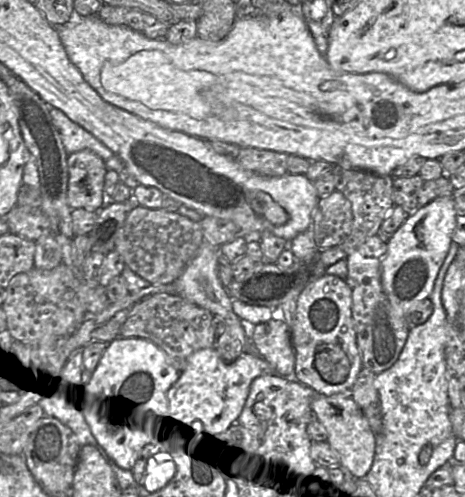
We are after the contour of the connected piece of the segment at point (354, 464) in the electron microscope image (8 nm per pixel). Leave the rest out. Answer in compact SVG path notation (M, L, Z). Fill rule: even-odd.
M316 394L311 408L327 431L327 442L340 461L341 468L352 481L361 481L371 469L375 455L376 436L356 402L343 395Z

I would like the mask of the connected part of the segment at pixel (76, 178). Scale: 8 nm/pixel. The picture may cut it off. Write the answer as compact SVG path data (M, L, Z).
M84 149L68 154L68 204L72 210L85 209L98 212L107 203L104 192L104 180L107 168L104 161L93 151Z

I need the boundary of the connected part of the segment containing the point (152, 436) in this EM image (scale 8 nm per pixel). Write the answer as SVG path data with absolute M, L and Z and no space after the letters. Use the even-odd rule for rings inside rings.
M117 337L111 341L93 371L79 403L79 414L86 428L97 442L98 449L124 470L132 470L141 451L159 443L171 425L169 391L180 377L169 362L167 354L153 342L143 338Z

